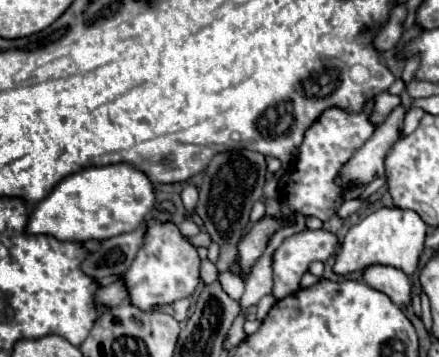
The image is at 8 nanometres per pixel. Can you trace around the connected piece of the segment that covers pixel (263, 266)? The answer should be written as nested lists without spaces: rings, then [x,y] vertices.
[[[299,215],[299,217],[297,217],[297,225],[293,225],[293,227],[283,227],[283,229],[279,229],[279,231],[271,237],[271,241],[269,241],[265,253],[263,253],[261,259],[255,263],[255,267],[253,267],[253,271],[251,271],[251,275],[249,275],[249,279],[245,281],[245,293],[243,293],[243,297],[241,297],[241,307],[243,307],[243,309],[255,305],[263,295],[269,295],[269,293],[273,291],[273,255],[275,255],[277,247],[279,247],[287,237],[291,237],[291,235],[295,235],[295,233],[304,230],[305,222],[306,217]]]

